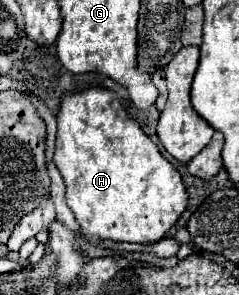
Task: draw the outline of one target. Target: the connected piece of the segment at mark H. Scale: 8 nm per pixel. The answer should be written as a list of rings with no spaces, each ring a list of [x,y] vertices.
[[[90,88],[86,92],[80,94],[66,94],[62,98],[62,106],[58,112],[58,136],[56,136],[56,152],[54,152],[54,164],[60,170],[64,182],[66,182],[66,202],[68,208],[72,210],[76,222],[80,224],[80,232],[84,238],[88,240],[112,240],[112,242],[136,242],[136,244],[154,244],[160,242],[162,238],[166,238],[166,234],[170,232],[170,228],[178,222],[178,218],[184,214],[186,206],[188,206],[188,194],[186,188],[182,184],[182,178],[178,174],[178,170],[158,152],[156,144],[144,134],[144,130],[138,126],[136,120],[130,118],[130,114],[122,108],[122,104],[118,102],[116,94],[106,90],[106,88]]]

